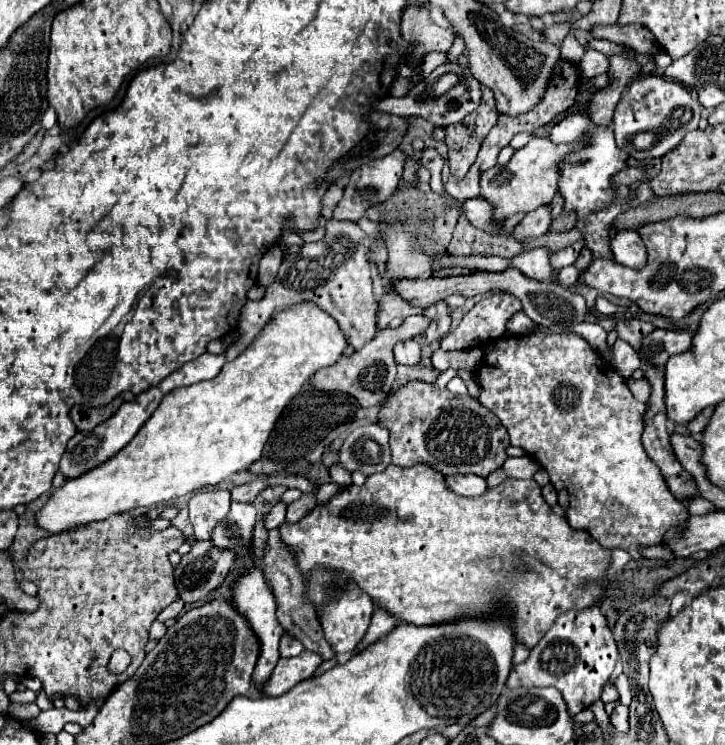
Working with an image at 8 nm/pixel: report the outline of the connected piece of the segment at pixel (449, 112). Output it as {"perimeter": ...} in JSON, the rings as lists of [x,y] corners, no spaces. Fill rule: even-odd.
{"perimeter":[[[453,61],[453,63],[439,65],[429,77],[425,77],[417,87],[413,87],[409,91],[409,95],[405,95],[401,99],[389,97],[389,99],[383,99],[383,101],[375,101],[371,105],[371,109],[393,113],[393,115],[399,115],[399,117],[421,117],[421,119],[427,119],[429,123],[433,123],[435,127],[447,127],[451,123],[463,121],[465,115],[469,115],[471,111],[477,109],[479,101],[481,101],[481,85],[479,85],[479,81],[475,77],[471,77],[469,67],[461,67],[461,65],[457,65]],[[447,73],[455,75],[455,83],[443,95],[439,95],[439,79],[443,75],[447,75]]]}

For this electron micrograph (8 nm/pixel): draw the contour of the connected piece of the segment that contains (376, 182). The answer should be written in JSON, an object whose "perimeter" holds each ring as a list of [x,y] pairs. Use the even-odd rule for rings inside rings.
{"perimeter":[[[395,149],[385,157],[369,161],[367,165],[361,167],[361,171],[359,169],[353,171],[349,177],[349,183],[343,189],[343,199],[337,203],[337,207],[333,211],[333,217],[343,219],[343,221],[359,221],[369,207],[387,201],[397,191],[397,185],[403,175],[403,167],[405,167],[405,153]]]}

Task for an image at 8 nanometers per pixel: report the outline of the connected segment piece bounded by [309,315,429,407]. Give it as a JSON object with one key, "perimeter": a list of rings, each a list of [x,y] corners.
{"perimeter":[[[413,315],[407,317],[397,329],[381,329],[369,343],[365,343],[361,349],[357,349],[353,355],[349,357],[341,357],[335,365],[319,369],[309,383],[319,389],[319,391],[341,391],[347,395],[353,395],[361,407],[373,407],[373,405],[381,405],[381,401],[385,401],[387,393],[391,391],[393,379],[397,375],[397,367],[395,367],[395,359],[393,359],[393,347],[399,341],[405,339],[413,339],[417,335],[421,335],[429,325],[429,319],[423,315]]]}

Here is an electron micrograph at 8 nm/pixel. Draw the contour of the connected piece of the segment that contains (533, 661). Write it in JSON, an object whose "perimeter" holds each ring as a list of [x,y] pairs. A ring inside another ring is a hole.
{"perimeter":[[[589,607],[583,611],[569,611],[557,617],[553,627],[545,637],[531,649],[527,661],[515,665],[507,677],[507,687],[555,687],[561,691],[567,711],[579,713],[601,697],[603,687],[617,663],[617,645],[607,619],[601,615],[599,607]]]}

